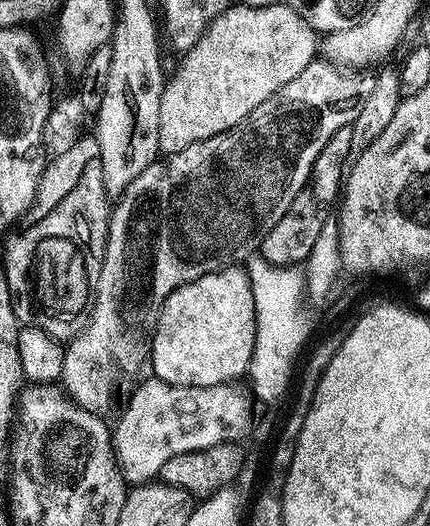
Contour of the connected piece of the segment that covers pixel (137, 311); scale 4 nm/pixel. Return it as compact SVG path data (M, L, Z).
M315 58L312 63L305 65L305 69L301 69L301 73L297 73L297 77L293 77L293 81L289 81L289 85L285 85L276 95L269 97L269 101L257 105L257 109L253 109L253 113L249 113L249 117L245 117L245 121L241 121L236 127L217 137L197 141L193 145L189 145L189 149L181 149L181 153L173 153L160 158L160 163L159 160L151 162L145 169L145 173L141 173L141 177L137 177L137 181L129 184L123 190L123 194L118 196L116 203L119 204L114 204L107 225L107 248L103 254L103 268L101 269L101 277L97 281L91 320L87 323L87 329L70 340L63 351L61 384L63 383L64 389L71 394L72 401L70 400L70 402L76 408L82 409L88 416L103 417L103 414L115 403L115 390L122 383L132 382L131 384L134 384L144 374L144 372L142 373L143 367L145 371L151 358L151 338L155 336L155 326L159 324L159 311L163 308L163 302L169 297L169 293L181 289L181 285L189 285L209 273L217 273L224 271L226 267L238 267L246 264L247 260L258 252L261 241L265 241L269 229L273 229L273 225L277 225L277 221L281 221L281 217L285 217L289 205L293 205L293 197L297 197L297 193L301 193L301 189L307 183L307 178L311 176L311 170L321 153L321 149L325 149L329 137L333 137L333 133L337 133L343 127L350 127L351 122L357 117L359 106L369 97L373 82L372 76L370 74L363 75L367 73L343 75L343 71L344 68L330 58Z

